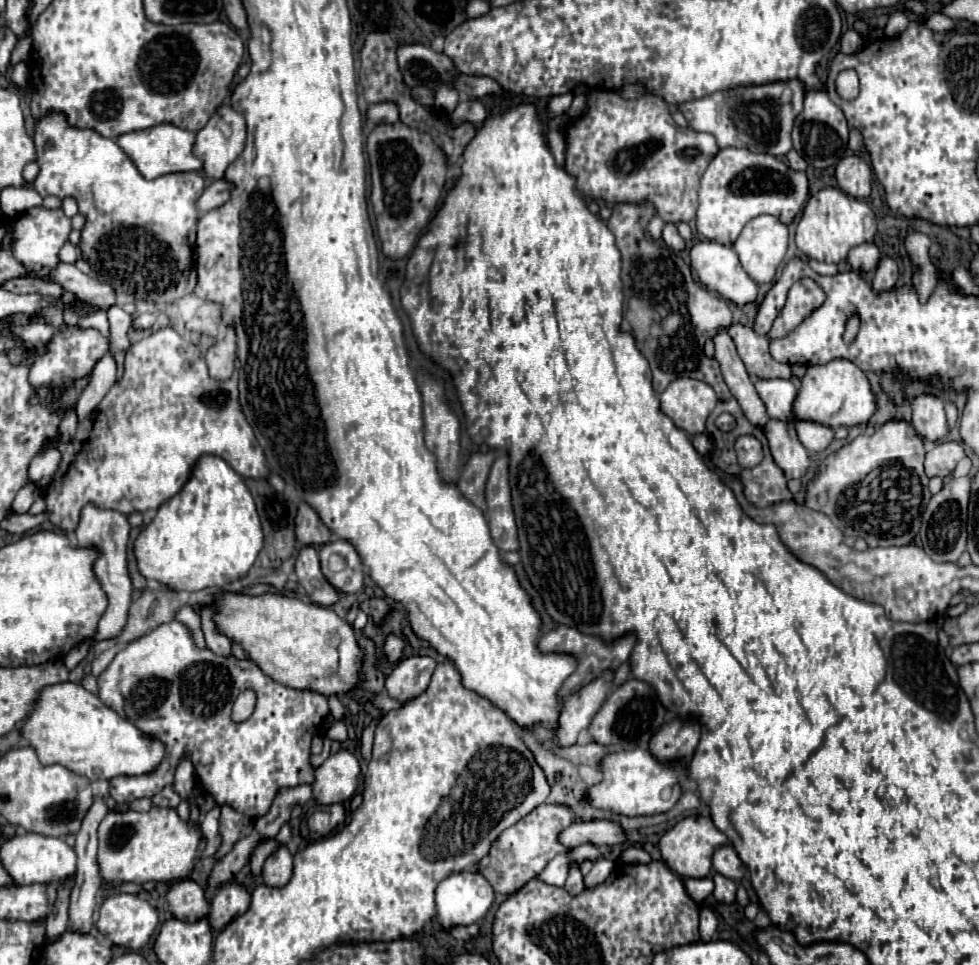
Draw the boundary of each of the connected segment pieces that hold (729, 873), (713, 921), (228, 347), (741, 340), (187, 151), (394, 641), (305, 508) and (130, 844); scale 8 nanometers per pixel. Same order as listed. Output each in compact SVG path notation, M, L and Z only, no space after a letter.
M724 844L724 846L718 846L718 848L714 850L712 868L714 868L716 872L720 872L722 876L730 878L730 880L742 880L742 876L746 874L746 866L744 866L744 862L738 858L736 850L732 848L732 844Z
M704 906L704 908L700 910L700 936L702 936L704 942L712 940L714 932L716 932L716 926L718 926L716 914L714 914L708 906Z
M226 326L226 334L218 338L210 350L206 352L206 362L210 376L216 380L226 380L234 372L234 360L236 360L238 344L236 344L236 334L234 326Z
M732 324L730 338L734 340L738 354L750 376L764 378L764 380L770 380L770 378L786 380L792 376L790 364L776 362L768 352L768 340L764 336L758 336L752 328L742 324Z
M158 124L140 132L130 132L122 134L118 138L118 146L128 154L128 158L134 162L134 166L140 170L140 174L148 180L172 174L172 172L192 172L192 170L202 170L202 160L194 156L194 138L196 134L178 126L170 124Z
M388 636L386 644L384 644L384 652L386 652L388 662L398 662L402 658L402 648L404 648L404 642L398 636Z
M302 502L298 506L296 538L306 546L322 546L322 544L330 542L330 538L332 538L330 528L320 520L318 512L306 502Z
M156 808L148 812L108 812L98 828L98 866L102 880L118 882L174 882L188 878L198 860L202 832L194 822L178 818L174 808Z

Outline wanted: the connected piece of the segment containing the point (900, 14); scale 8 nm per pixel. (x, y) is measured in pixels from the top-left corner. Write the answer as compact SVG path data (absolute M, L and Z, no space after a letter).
M898 10L898 12L894 12L894 14L888 18L888 24L886 24L884 32L886 32L886 36L888 36L888 38L898 36L900 32L904 32L904 30L906 30L906 26L908 26L908 24L910 24L908 14L906 14L904 10Z

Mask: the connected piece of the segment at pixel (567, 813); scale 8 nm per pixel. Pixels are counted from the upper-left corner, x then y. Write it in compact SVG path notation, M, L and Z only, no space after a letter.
M562 804L536 806L526 818L506 828L496 838L490 852L476 864L476 870L490 882L494 892L510 896L518 892L528 880L540 874L554 856L570 852L568 846L562 846L562 842L558 842L558 834L566 830L570 824L574 824L574 812L570 810L570 806Z

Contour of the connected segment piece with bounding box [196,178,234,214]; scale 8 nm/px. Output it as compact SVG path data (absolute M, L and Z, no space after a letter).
M224 178L214 180L214 182L204 190L204 194L198 198L198 202L196 202L198 210L202 210L202 214L204 214L204 212L210 212L210 210L214 210L214 208L218 208L218 206L224 206L224 204L230 200L232 190L234 190L234 184L226 182Z

